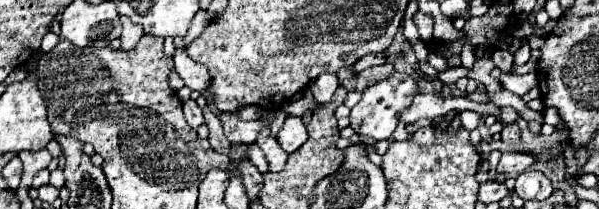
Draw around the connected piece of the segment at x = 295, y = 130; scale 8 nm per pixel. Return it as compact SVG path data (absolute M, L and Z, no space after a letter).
M288 116L276 138L278 138L280 146L288 154L298 150L306 142L306 138L308 138L308 132L306 132L306 126L304 126L302 118L300 116Z

